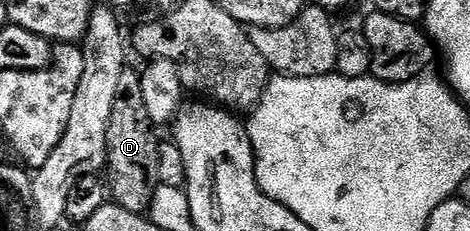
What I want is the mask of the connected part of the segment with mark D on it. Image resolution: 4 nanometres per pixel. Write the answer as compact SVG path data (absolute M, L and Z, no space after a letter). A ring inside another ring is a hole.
M127 67L123 75L119 75L119 84L115 90L115 99L111 106L111 123L107 127L107 155L105 169L107 176L107 193L112 204L127 207L127 211L144 214L152 206L155 178L157 176L157 146L159 138L155 134L155 126L151 115L147 115L147 107L143 104L143 87L141 74L133 67Z

